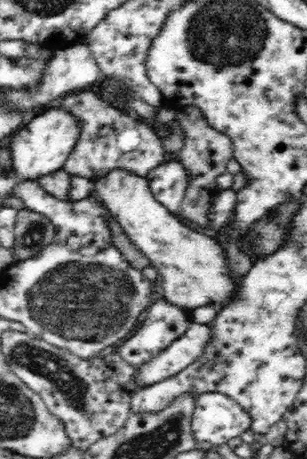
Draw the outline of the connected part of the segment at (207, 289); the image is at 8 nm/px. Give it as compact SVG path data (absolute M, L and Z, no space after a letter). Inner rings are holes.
M111 169L105 176L100 176L94 184L101 197L102 204L131 238L131 242L153 262L161 276L161 285L158 287L160 294L167 302L192 312L201 306L216 306L221 310L236 289L227 267L226 253L218 241L209 236L203 236L183 222L179 222L170 209L158 201L151 191L146 177L137 176L127 169ZM179 286L187 287L187 292L177 292Z

